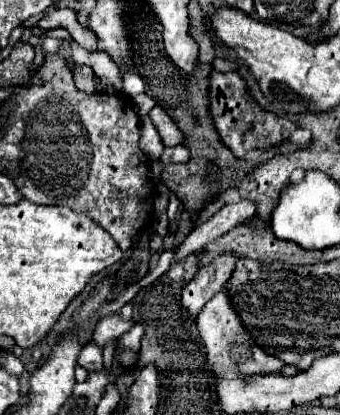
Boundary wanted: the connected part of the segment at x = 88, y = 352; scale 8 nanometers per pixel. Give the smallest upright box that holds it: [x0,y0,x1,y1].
[78,342,102,372]

